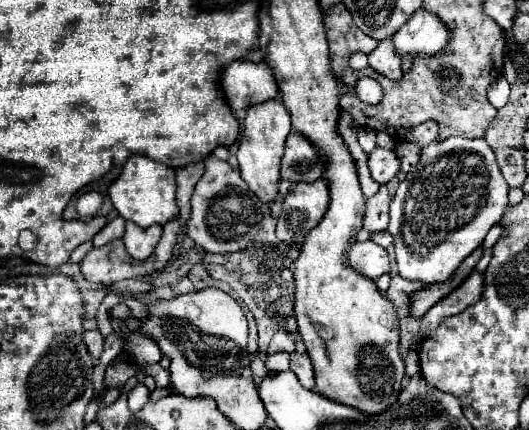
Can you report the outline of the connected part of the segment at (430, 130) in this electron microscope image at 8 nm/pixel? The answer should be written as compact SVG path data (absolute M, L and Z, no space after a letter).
M425 121L425 123L409 129L409 133L403 137L403 143L417 143L419 147L425 147L425 145L429 145L429 143L435 141L437 133L439 133L437 131L437 123Z

